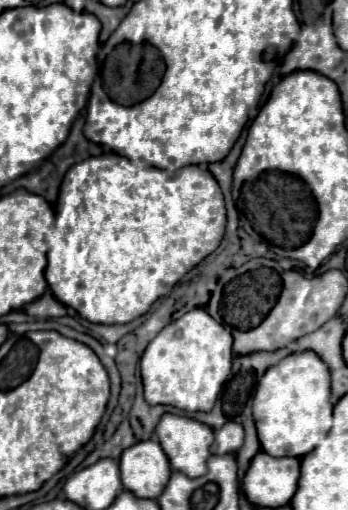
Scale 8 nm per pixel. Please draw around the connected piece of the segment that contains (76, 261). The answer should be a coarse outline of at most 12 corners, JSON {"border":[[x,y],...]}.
{"border":[[74,164],[46,289],[126,324],[224,236],[214,176]]}

